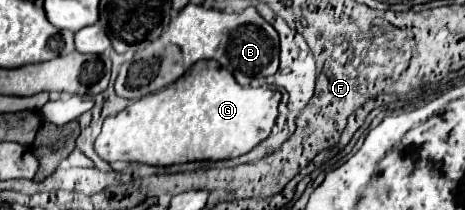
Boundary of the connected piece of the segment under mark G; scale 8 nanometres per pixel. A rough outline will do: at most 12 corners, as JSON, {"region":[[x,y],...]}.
{"region":[[199,60],[105,118],[95,152],[151,166],[237,158],[277,90]]}

